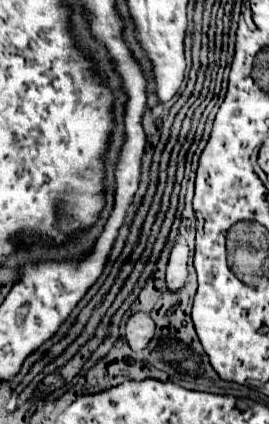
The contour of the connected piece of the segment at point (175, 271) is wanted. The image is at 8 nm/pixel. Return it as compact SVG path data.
M175 244L167 266L167 290L177 292L187 284L187 246Z

